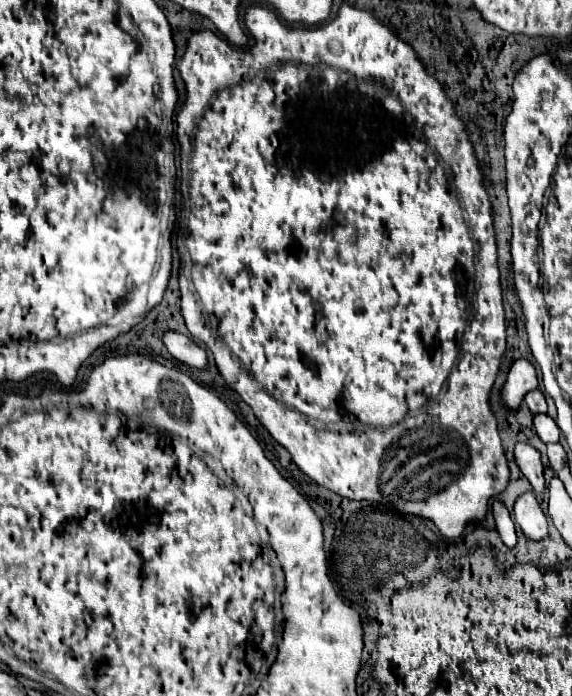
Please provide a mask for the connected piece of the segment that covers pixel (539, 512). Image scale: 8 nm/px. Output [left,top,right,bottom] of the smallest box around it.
[513,493,549,541]

